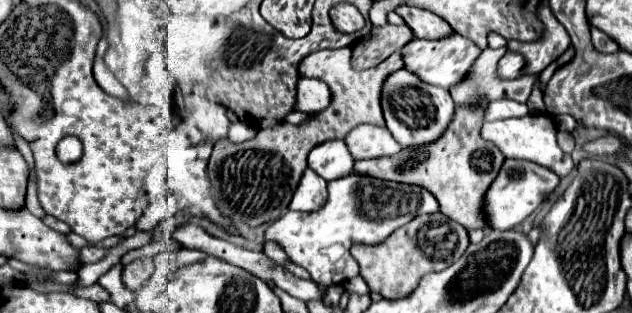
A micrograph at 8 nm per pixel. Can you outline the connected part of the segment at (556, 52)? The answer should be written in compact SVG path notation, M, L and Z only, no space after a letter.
M552 17L544 37L536 43L522 43L522 41L508 41L506 49L524 55L524 75L542 73L554 59L558 59L570 47L570 37L560 27L560 23Z

